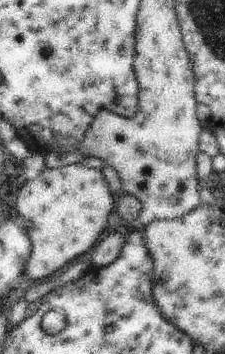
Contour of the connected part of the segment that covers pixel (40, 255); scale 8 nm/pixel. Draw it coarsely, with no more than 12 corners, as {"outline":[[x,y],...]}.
{"outline":[[46,168],[20,190],[25,278],[52,279],[109,231],[97,170]]}

